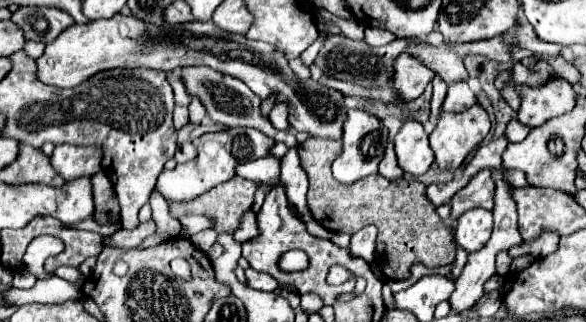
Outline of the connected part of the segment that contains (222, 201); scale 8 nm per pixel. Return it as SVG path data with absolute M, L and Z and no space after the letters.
M234 176L230 182L208 190L206 194L190 202L168 202L170 216L180 218L184 214L208 214L214 218L216 232L232 234L238 228L238 220L254 202L256 184L252 180Z

